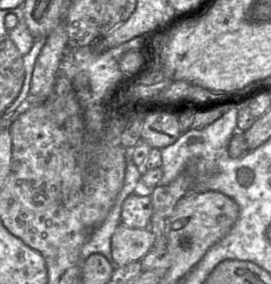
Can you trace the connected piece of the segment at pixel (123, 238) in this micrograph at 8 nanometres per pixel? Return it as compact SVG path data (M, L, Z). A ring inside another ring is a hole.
M120 224L111 239L111 253L118 267L140 262L154 247L155 235L150 230L128 228Z

